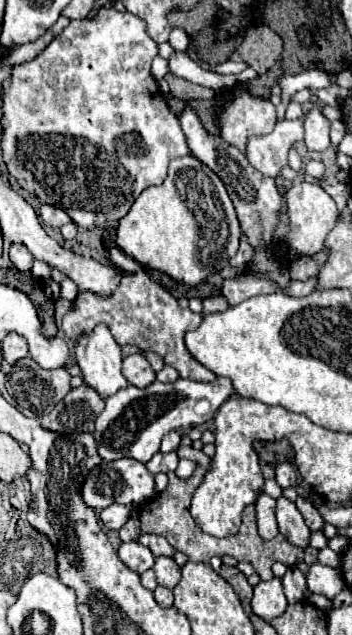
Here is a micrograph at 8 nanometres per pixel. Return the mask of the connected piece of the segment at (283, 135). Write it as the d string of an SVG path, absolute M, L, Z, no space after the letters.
M303 118L279 120L271 134L247 140L245 156L259 172L277 178L279 170L287 164L289 146L301 138L303 138Z

